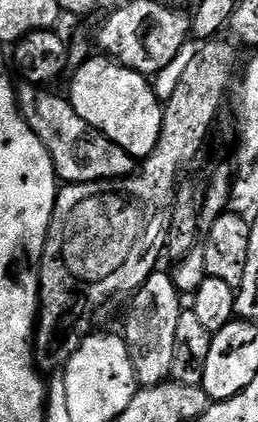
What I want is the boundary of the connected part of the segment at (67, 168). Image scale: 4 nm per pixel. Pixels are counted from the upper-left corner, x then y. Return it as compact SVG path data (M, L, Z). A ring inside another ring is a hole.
M20 83L17 88L17 103L23 120L41 138L45 150L55 167L55 175L63 184L88 184L98 180L120 180L122 176L132 175L137 168L136 157L117 146L101 130L89 126L77 110L73 110L70 99L54 96L42 87Z

